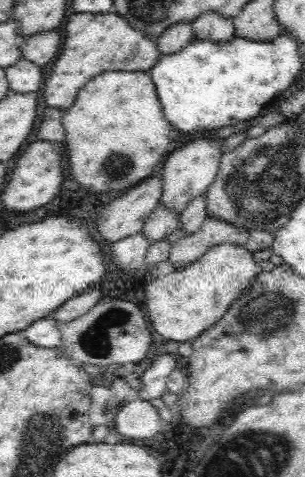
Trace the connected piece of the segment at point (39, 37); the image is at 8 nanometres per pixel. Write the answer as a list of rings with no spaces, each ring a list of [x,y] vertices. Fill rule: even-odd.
[[[56,30],[38,32],[36,36],[26,36],[21,45],[24,59],[44,67],[50,63],[61,50],[62,35]]]

